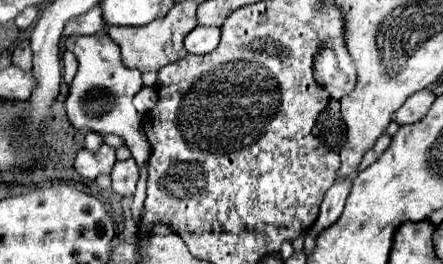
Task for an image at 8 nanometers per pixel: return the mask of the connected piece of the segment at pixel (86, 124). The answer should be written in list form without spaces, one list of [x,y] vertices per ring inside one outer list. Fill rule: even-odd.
[[[97,32],[93,36],[71,36],[65,40],[65,48],[71,50],[79,60],[79,70],[65,100],[69,122],[77,130],[93,130],[101,136],[121,136],[141,168],[151,154],[151,146],[141,128],[141,116],[133,108],[133,96],[143,86],[141,72],[131,70],[121,62],[119,46],[107,36],[107,32]]]

